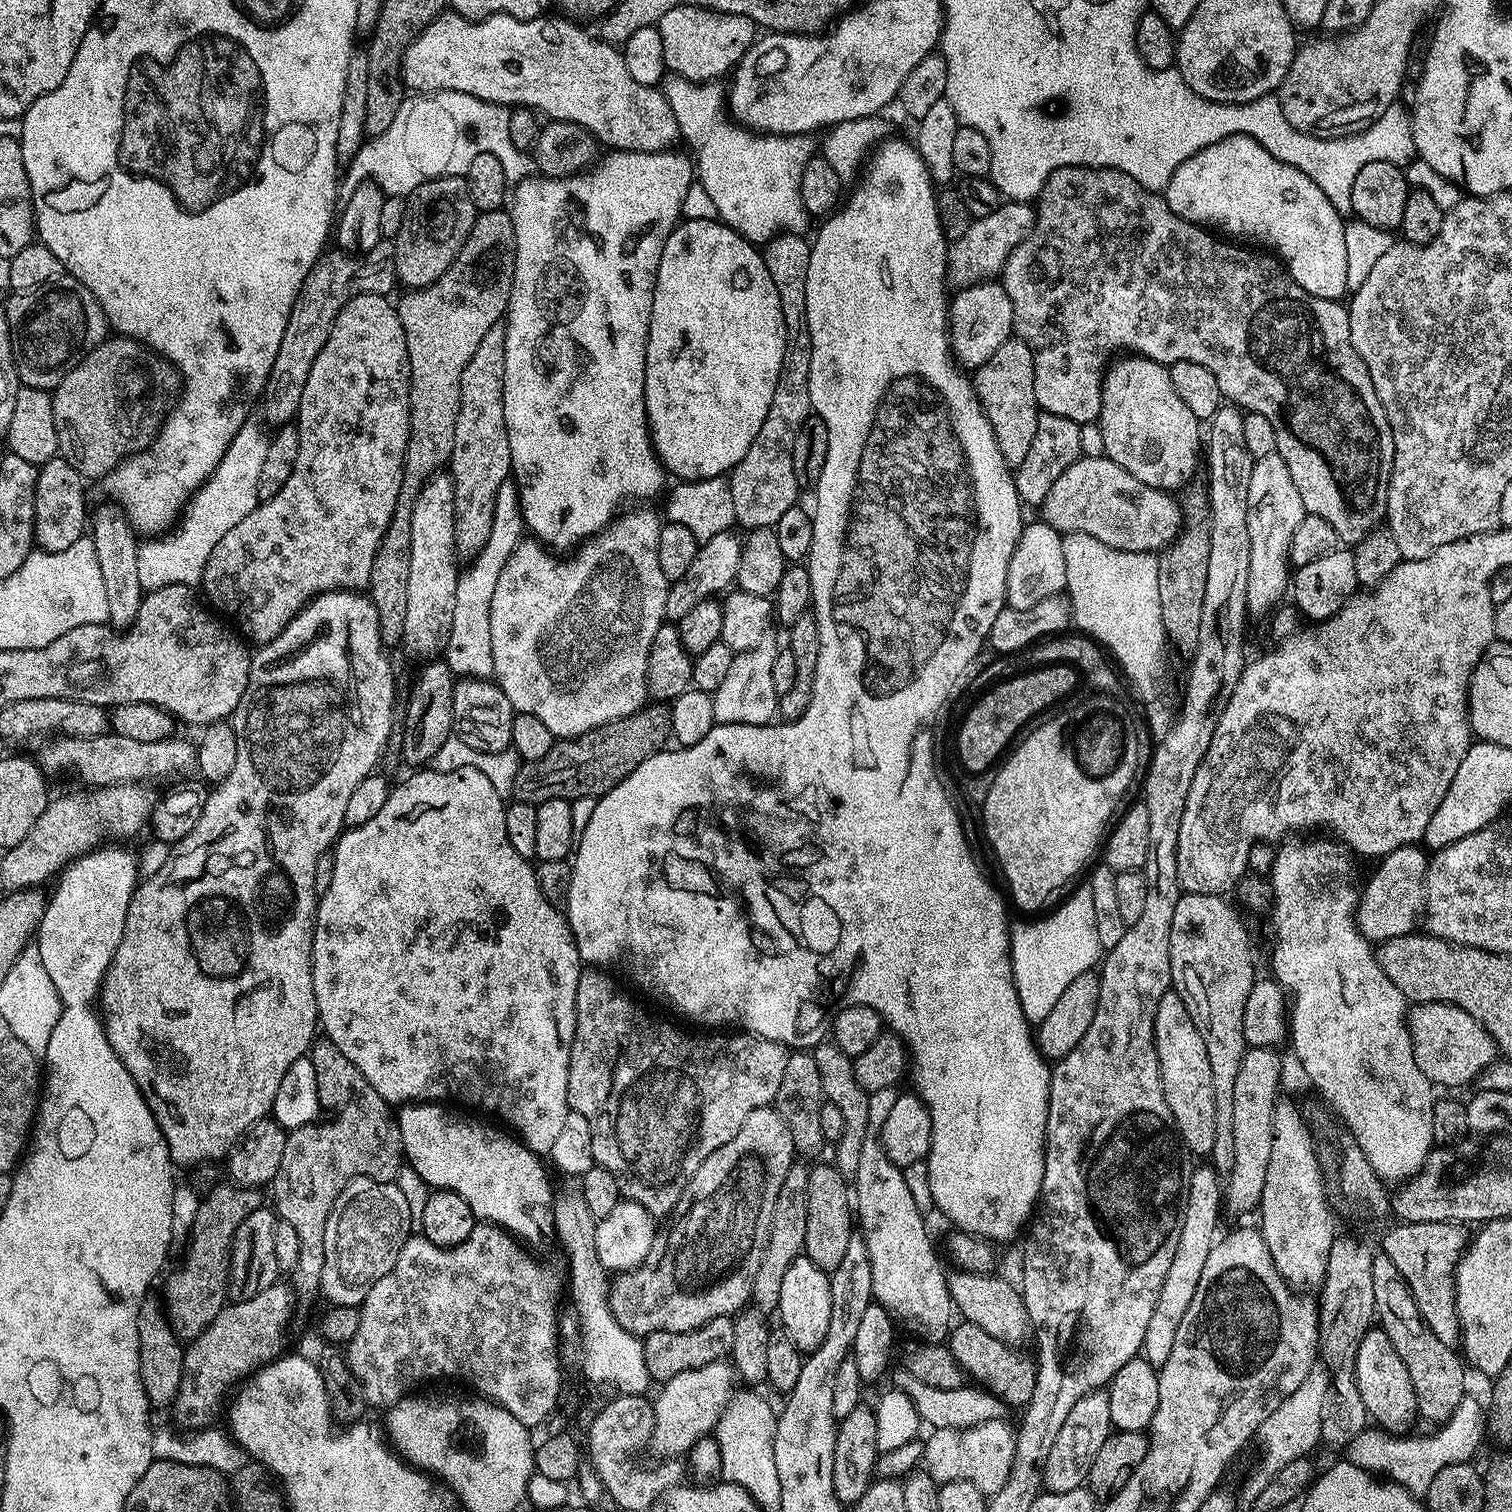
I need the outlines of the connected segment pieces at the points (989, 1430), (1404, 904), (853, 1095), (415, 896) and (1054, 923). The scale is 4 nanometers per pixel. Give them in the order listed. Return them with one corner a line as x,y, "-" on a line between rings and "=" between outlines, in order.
999,1420
989,1424
978,1425
976,1428
937,1428
929,1431
928,1440
923,1441
924,1458
923,1467
932,1475
937,1485
948,1484
952,1480
975,1481
976,1471
980,1468
978,1483
985,1497
991,1498
1008,1481
1012,1464
1004,1464
1004,1460
996,1460
996,1436
1011,1436
1013,1429
1007,1423
=
1407,844
1379,861
1380,869
1373,874
1359,893
1354,919
1360,933
1369,942
1383,942
1395,936
1406,936
1413,931
1412,923
1422,904
1424,875
1429,857
1423,847
=
825,1042
814,1049
816,1065
818,1066
818,1078
822,1078
820,1087
823,1099
834,1109
835,1115
840,1120
840,1137
836,1140
836,1160
834,1167
845,1178
852,1178
858,1170
858,1160
862,1155
863,1144
869,1139
870,1123
868,1120
869,1093
856,1085
852,1079
853,1057
838,1050
835,1044
=
455,768
455,769
454,769
454,770
450,770
450,771
449,771
449,772
438,772
438,771
435,771
435,770
416,770
416,771
413,771
413,772
416,772
416,773
414,773
414,774
413,774
413,776
412,776
412,777
410,777
410,778
409,778
409,780
404,780
404,781
402,781
402,782
401,782
401,784
400,784
400,785
398,785
398,786
397,786
397,788
396,788
396,785
395,785
395,787
393,787
393,788
392,788
392,789
391,789
391,791
389,791
389,794
388,794
388,797
387,797
387,798
386,798
386,806
382,806
382,810
378,810
378,814
374,814
374,818
370,818
370,822
366,822
366,823
365,823
365,824
363,824
363,825
362,825
362,826
358,826
358,827
357,827
357,828
350,828
350,829
347,829
347,831
345,831
345,832
344,832
344,833
343,833
343,835
341,835
341,836
340,836
340,837
339,837
339,839
337,839
337,841
336,841
336,843
335,843
335,845
334,845
334,853
335,853
335,852
336,852
336,857
334,857
334,858
333,858
333,860
332,860
332,877
330,877
330,878
329,878
329,880
328,880
328,889
326,889
326,890
325,890
325,892
324,892
324,889
323,889
323,892
322,892
322,895
321,895
321,896
320,896
320,897
319,897
319,900
318,900
318,903
317,903
317,905
316,905
316,922
315,922
315,925
314,925
314,927
313,927
313,929
312,929
312,981
313,981
313,982
314,982
314,998
315,998
315,999
316,999
316,1010
317,1010
317,1013
318,1013
318,1024
319,1024
319,1027
320,1027
320,1028
321,1028
321,1029
322,1029
322,1032
323,1032
323,1035
324,1035
324,1036
325,1036
325,1037
327,1037
327,1039
330,1039
330,1040
332,1040
332,1041
333,1041
333,1042
334,1042
334,1046
338,1046
338,1050
342,1050
342,1054
346,1054
346,1058
350,1058
350,1062
354,1062
354,1066
358,1066
358,1070
362,1070
362,1074
363,1074
363,1075
364,1075
364,1077
365,1077
365,1078
366,1078
366,1082
370,1082
370,1086
374,1086
374,1090
378,1090
378,1094
379,1094
379,1095
380,1095
380,1096
381,1096
381,1097
382,1097
382,1098
383,1098
383,1100
384,1100
384,1101
385,1101
385,1102
387,1102
387,1103
388,1103
388,1104
389,1104
389,1105
390,1105
390,1106
408,1106
408,1105
411,1105
411,1104
412,1104
412,1103
413,1103
413,1102
444,1102
444,1101
440,1101
440,1100
457,1100
457,1102
458,1102
458,1103
460,1103
460,1104
465,1104
465,1106
466,1106
466,1107
468,1107
468,1108
477,1108
477,1110
478,1110
478,1111
480,1111
480,1112
489,1112
489,1114
490,1114
490,1115
492,1115
492,1116
497,1116
497,1118
498,1118
498,1119
500,1119
500,1120
501,1120
501,1122
500,1122
500,1121
499,1121
499,1123
500,1123
500,1124
501,1124
501,1125
503,1125
503,1127
504,1127
504,1128
505,1128
505,1129
508,1129
508,1130
511,1130
511,1131
512,1131
512,1132
513,1132
513,1133
515,1133
515,1135
516,1135
516,1136
517,1136
517,1137
518,1137
518,1139
519,1139
519,1141
520,1141
520,1143
522,1143
522,1144
525,1144
525,1146
526,1146
526,1147
528,1147
528,1149
530,1149
530,1150
531,1150
531,1151
532,1151
532,1152
535,1152
535,1153
537,1153
537,1154
548,1154
548,1153
551,1153
551,1150
552,1150
552,1147
553,1147
553,1146
554,1146
554,1142
555,1142
555,1140
557,1140
557,1139
558,1139
558,1133
560,1133
560,1132
561,1132
561,1131
562,1131
562,1122
566,1122
566,1114
567,1114
567,1113
568,1113
568,1111
570,1111
570,1109
569,1109
569,1106
568,1106
568,1063
569,1063
569,1062
570,1062
570,1050
571,1050
571,1049
572,1049
572,1039
573,1039
573,1038
574,1038
574,1030
575,1030
575,1029
576,1029
576,995
577,995
577,994
578,994
578,986
579,986
579,985
580,985
580,982
581,982
581,979
582,979
582,973
580,973
580,967
582,967
582,961
581,961
581,959
580,959
580,952
579,952
579,951
578,951
578,950
577,950
577,948
576,948
576,939
574,939
574,938
573,938
573,937
572,937
572,931
571,931
571,930
570,930
570,926
569,926
569,925
568,925
568,917
567,917
567,915
565,915
565,913
564,913
564,912
563,912
563,911
561,911
561,909
558,909
558,908
555,908
555,907
554,907
554,905
553,905
553,904
552,904
552,903
550,903
550,901
548,901
548,900
547,900
547,899
546,899
546,898
545,898
545,897
544,897
544,895
543,895
543,894
542,894
542,890
541,890
541,889
540,889
540,887
539,887
539,886
538,886
538,878
537,878
537,877
536,877
536,870
535,870
535,867
533,867
533,865
532,865
532,864
531,864
531,863
530,863
530,860
529,860
529,857
527,857
527,856
523,856
523,855
522,855
522,854
518,854
518,850
514,850
514,846
513,846
513,845
512,845
512,843
511,843
511,842
510,842
510,837
508,837
508,835
506,835
506,814
505,814
505,813
504,813
504,810
505,810
505,807
506,807
506,800
503,800
503,798
502,798
502,797
500,797
500,792
499,792
499,790
498,790
498,789
496,789
496,788
495,788
495,786
494,786
494,785
492,785
492,780
493,780
493,777
492,777
492,776
491,776
491,775
489,775
489,773
487,773
487,772
483,772
483,771
482,771
482,770
478,770
478,769
477,769
477,768
=
1080,886
1049,916
1032,920
1029,924
1013,923
1010,931
1012,973
1016,978
1016,989
1020,992
1020,1005
1024,1016
1033,1025
1039,1026
1046,1014
1054,1010
1062,990
1066,990
1066,986
1070,986
1078,974
1091,971
1101,959
1102,949
1098,942
1098,926
1094,923
1094,901
1090,890

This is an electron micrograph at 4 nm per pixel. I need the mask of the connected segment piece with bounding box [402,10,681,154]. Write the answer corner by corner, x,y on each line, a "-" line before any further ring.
448,10
436,17
431,24
424,27
423,32
414,43
408,48
404,55
404,67
402,75
404,83
409,89
415,90
420,94
427,94
436,91
462,91
466,94
477,96
479,99
487,100
490,103
503,104
505,106
525,105
527,108
535,110
537,113
545,112
548,120
565,120
571,124
578,124
581,128
592,133
601,145
612,144
613,149
625,152
647,152
649,154
659,154
667,152
673,147
675,140
681,139
679,124
676,121
674,110
671,109
670,102
664,97
663,91
659,87
649,86
642,82
634,82
630,78
630,70
626,70
626,62
623,55
613,45
605,44
599,38
584,36
584,32
571,19
564,20
516,20
512,16
488,16
485,20
475,22
466,20
455,12

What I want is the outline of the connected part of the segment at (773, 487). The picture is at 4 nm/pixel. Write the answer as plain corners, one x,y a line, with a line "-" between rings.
777,234
762,248
762,257
766,264
766,270
770,270
770,278
774,278
774,287
778,289
778,302
782,302
782,314
784,315
784,329
788,335
784,361
779,368
780,377
774,390
774,398
770,410
766,414
766,422
762,422
762,430
758,430
758,438
746,450
746,458
738,462
738,466
730,473
730,483
733,492
735,523
744,527
744,530
754,528
769,528
786,514
786,510
797,507
796,495
802,492
802,485
796,481
794,474
794,438
798,438
798,430
806,422
806,418
812,412
810,402
810,334
806,322
806,270
810,266
810,244
800,234

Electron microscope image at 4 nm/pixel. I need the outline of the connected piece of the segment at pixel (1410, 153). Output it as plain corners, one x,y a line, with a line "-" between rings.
1160,92
1160,100
1144,100
1144,112
1142,116
1136,116
1136,174
1130,174
1130,178
1134,178
1134,182
1138,182
1143,188
1163,190
1167,188
1174,170
1178,170
1178,166
1182,166
1182,162
1198,150
1227,136
1252,136
1279,160
1302,170
1330,198
1330,202
1340,211
1340,215
1348,218
1353,215
1354,178
1358,178
1358,170
1362,170
1362,166
1367,166
1370,162
1390,162
1407,166
1417,159
1412,117
1409,109
1403,108
1403,103
1397,102
1390,105
1377,120
1347,136
1326,137
1312,136
1309,132
1301,132
1299,136
1296,136
1298,130
1292,132
1295,127
1290,126
1289,121
1284,124
1287,118
1286,114
1282,114
1279,95
1269,94
1258,98
1258,101
1260,104
1253,104
1252,101
1246,102
1248,108
1216,108
1218,102
1209,100
1206,104
1200,104
1200,100
1192,100
1188,92

